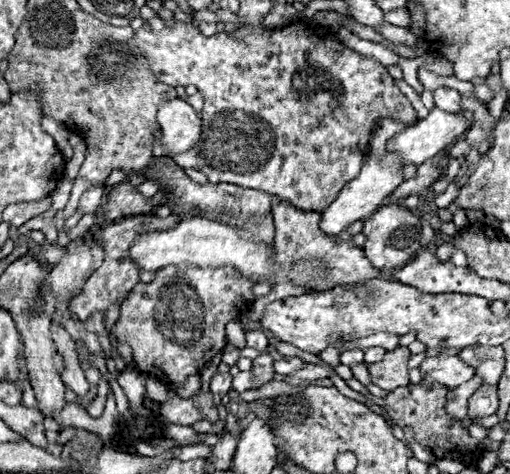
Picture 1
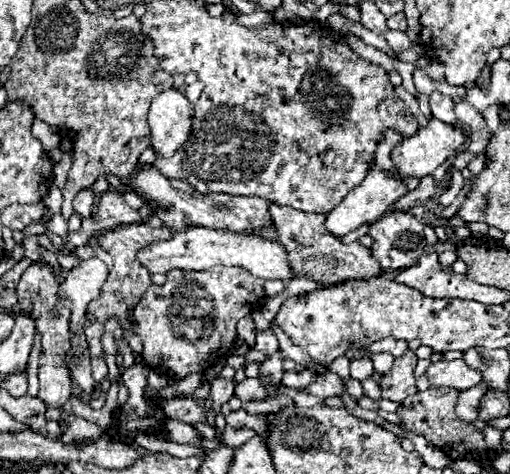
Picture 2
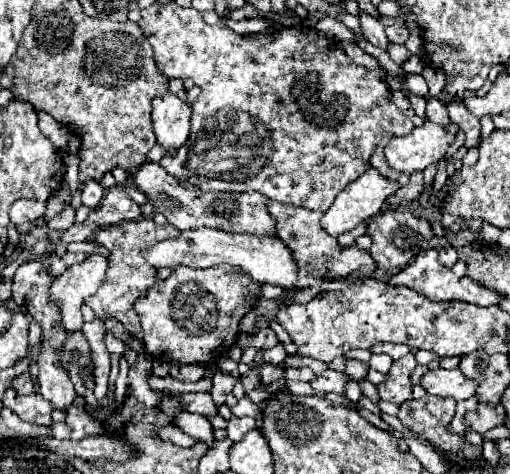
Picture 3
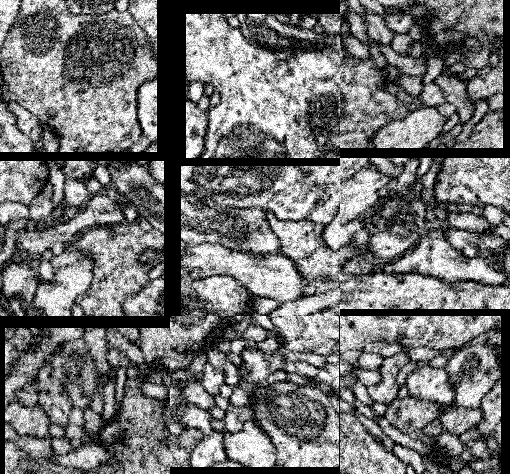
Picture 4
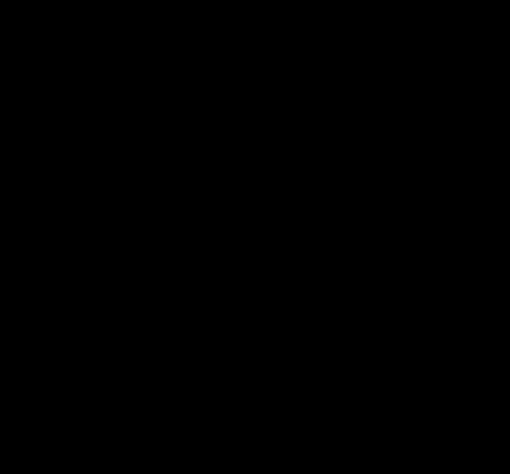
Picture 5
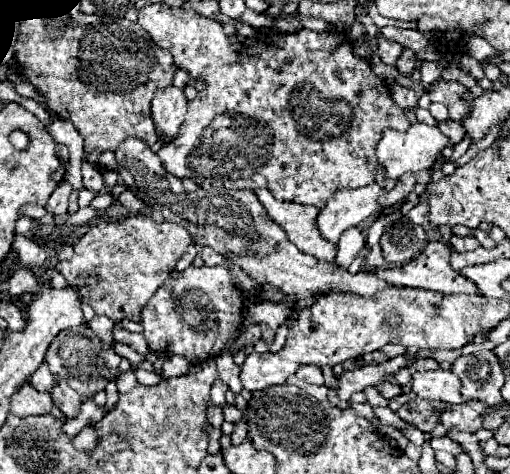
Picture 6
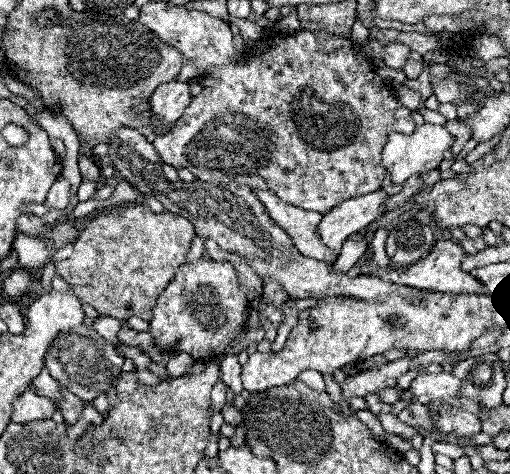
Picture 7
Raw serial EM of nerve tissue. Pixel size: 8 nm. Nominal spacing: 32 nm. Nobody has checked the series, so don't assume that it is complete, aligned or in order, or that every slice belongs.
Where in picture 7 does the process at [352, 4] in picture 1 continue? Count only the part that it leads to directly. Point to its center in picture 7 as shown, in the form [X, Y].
[396, 54]

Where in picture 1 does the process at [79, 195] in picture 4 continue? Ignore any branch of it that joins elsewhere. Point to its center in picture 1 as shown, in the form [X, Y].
[91, 202]

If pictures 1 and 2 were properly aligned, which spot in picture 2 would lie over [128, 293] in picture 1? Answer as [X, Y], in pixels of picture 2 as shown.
[142, 295]

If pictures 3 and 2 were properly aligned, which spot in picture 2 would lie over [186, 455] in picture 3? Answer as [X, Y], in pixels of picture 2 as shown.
[179, 465]

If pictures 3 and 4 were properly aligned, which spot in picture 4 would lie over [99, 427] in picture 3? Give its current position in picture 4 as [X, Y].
[96, 439]

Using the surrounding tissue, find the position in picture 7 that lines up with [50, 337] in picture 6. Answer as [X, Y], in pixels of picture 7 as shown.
[50, 341]

